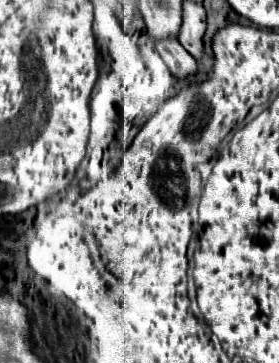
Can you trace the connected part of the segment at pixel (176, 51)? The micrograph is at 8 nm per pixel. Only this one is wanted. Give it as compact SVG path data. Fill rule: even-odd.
M174 36L156 40L156 50L162 56L162 60L168 64L174 76L186 78L196 72L196 60L190 56L190 52L186 52L186 48L182 48L182 44L178 44Z

